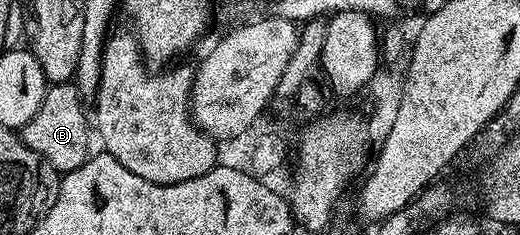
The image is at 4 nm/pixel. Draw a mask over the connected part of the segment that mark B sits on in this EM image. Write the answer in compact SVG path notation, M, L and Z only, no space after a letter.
M70 81L52 84L45 92L39 113L35 113L35 117L31 117L31 121L19 129L23 145L42 155L58 173L79 169L79 165L83 165L91 154L91 119L85 116L84 106L86 104L77 91L76 83Z

